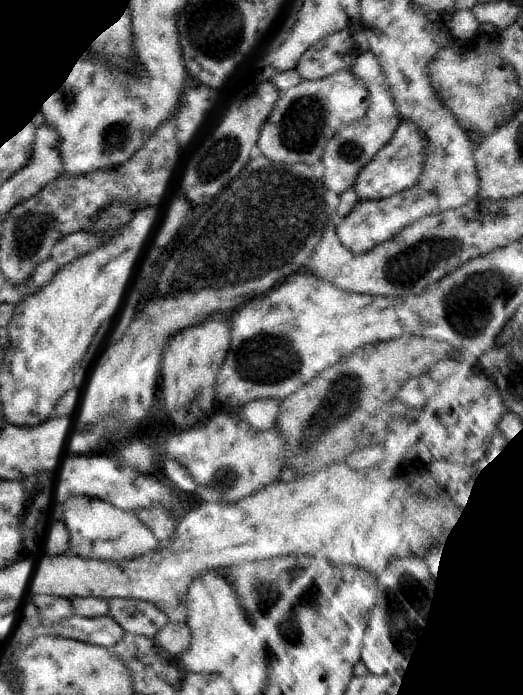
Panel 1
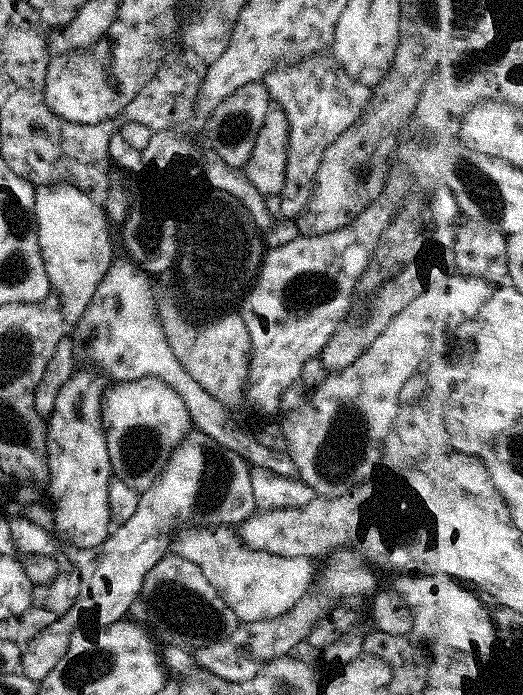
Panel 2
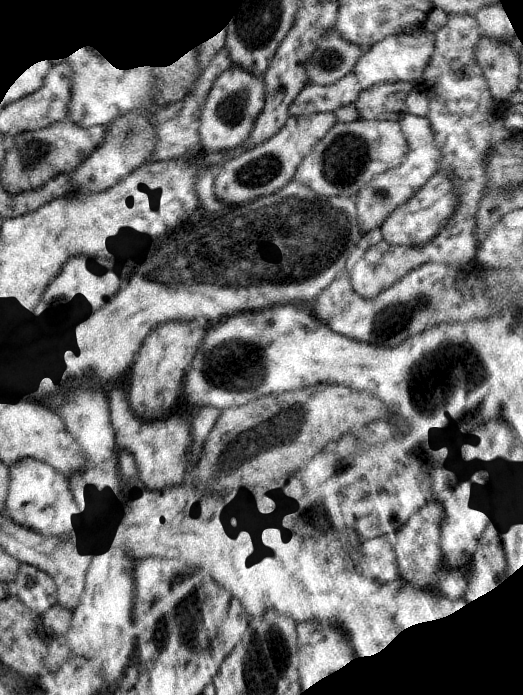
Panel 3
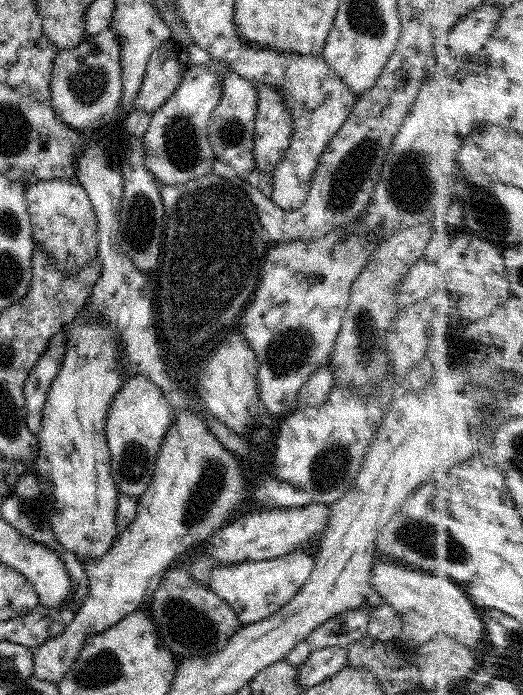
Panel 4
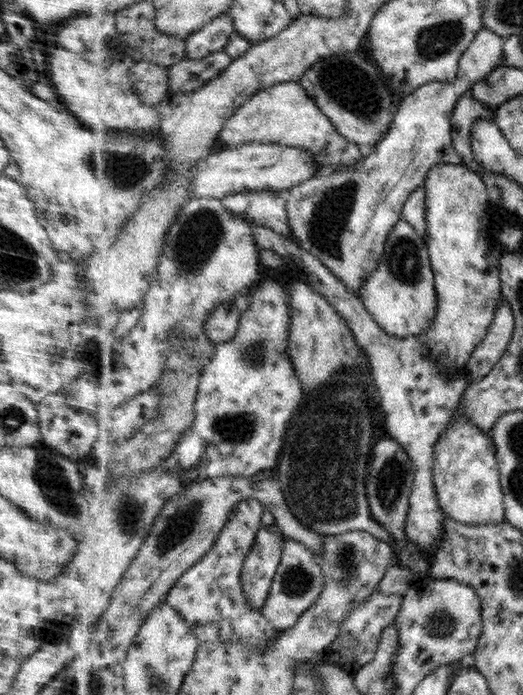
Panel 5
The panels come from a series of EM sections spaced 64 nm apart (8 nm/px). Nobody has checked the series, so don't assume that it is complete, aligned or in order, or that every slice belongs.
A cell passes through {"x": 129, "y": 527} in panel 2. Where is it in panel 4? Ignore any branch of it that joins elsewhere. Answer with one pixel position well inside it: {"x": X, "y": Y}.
{"x": 196, "y": 488}

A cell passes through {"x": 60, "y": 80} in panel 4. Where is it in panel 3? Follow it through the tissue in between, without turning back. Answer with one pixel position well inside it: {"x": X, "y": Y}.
{"x": 333, "y": 56}

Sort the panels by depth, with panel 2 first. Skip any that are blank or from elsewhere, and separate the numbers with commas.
2, 5, 4, 1, 3

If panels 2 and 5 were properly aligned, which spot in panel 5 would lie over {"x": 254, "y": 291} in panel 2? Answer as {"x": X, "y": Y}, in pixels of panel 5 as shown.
{"x": 290, "y": 423}

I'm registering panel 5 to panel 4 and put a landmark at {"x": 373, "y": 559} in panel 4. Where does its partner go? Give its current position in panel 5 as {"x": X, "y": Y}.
{"x": 162, "y": 142}

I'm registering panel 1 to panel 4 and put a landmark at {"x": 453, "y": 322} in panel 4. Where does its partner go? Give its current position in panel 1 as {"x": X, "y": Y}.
{"x": 422, "y": 441}

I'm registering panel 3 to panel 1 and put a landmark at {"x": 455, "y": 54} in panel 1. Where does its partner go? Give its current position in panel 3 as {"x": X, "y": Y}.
{"x": 503, "y": 141}

